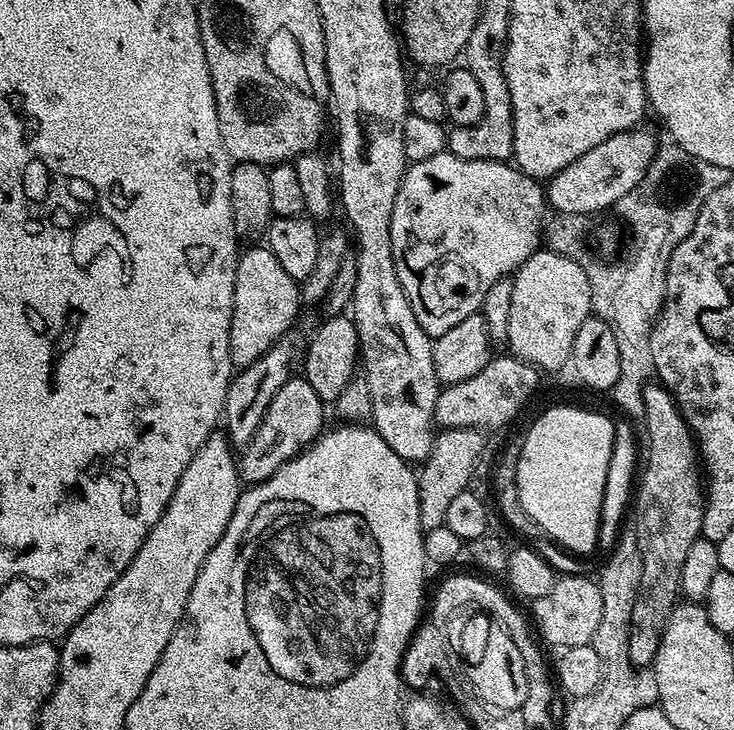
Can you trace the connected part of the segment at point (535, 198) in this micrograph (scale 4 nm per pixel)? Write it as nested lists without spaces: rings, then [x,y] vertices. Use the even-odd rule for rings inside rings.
[[[445,150],[434,154],[434,158],[426,158],[426,162],[408,164],[404,178],[400,182],[398,198],[394,202],[394,214],[390,222],[390,242],[394,246],[394,266],[398,270],[398,282],[402,282],[402,290],[406,294],[422,330],[426,330],[433,338],[446,334],[446,330],[450,330],[450,326],[458,326],[458,322],[462,322],[462,318],[466,318],[479,309],[480,303],[486,298],[486,290],[490,290],[490,286],[494,286],[494,282],[511,277],[517,268],[523,266],[541,247],[542,233],[546,227],[544,208],[546,209],[545,185],[503,160],[467,160],[458,158],[453,152]]]

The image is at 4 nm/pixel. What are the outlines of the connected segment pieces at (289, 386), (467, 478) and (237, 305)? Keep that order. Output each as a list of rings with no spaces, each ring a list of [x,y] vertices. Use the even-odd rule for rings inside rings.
[[[303,375],[289,376],[282,390],[274,394],[274,402],[270,402],[254,438],[239,453],[241,481],[248,486],[260,484],[273,476],[287,460],[294,459],[298,453],[304,451],[325,427],[324,412],[326,416],[325,401],[314,391],[314,386],[310,386]]]
[[[446,428],[435,433],[432,452],[423,461],[419,469],[416,485],[418,486],[418,518],[420,527],[427,530],[444,524],[446,510],[450,502],[469,487],[472,475],[476,472],[476,463],[484,452],[485,433],[478,428]]]
[[[248,246],[239,253],[234,278],[234,310],[230,322],[230,358],[237,369],[258,362],[278,338],[288,333],[297,323],[296,315],[302,309],[300,284],[282,270],[278,258],[267,246]]]

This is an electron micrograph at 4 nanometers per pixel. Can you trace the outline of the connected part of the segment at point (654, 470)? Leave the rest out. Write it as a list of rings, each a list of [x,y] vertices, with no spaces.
[[[649,382],[644,387],[644,414],[642,417],[644,428],[648,431],[648,461],[643,461],[642,476],[644,472],[644,481],[639,481],[638,496],[640,492],[640,517],[636,520],[636,533],[634,539],[636,548],[640,552],[640,561],[642,562],[642,578],[638,582],[638,590],[634,594],[634,610],[630,610],[630,626],[628,627],[628,657],[633,668],[644,670],[655,661],[658,654],[658,646],[660,645],[660,635],[666,630],[668,619],[672,613],[674,605],[677,603],[678,597],[681,595],[680,579],[682,578],[682,565],[686,563],[686,554],[690,554],[690,546],[694,546],[694,542],[701,539],[700,531],[702,530],[702,518],[704,517],[704,501],[706,499],[705,489],[702,487],[702,468],[698,463],[698,449],[692,431],[688,429],[688,423],[684,421],[684,416],[680,413],[680,408],[676,405],[676,399],[670,395],[668,389],[659,382]]]

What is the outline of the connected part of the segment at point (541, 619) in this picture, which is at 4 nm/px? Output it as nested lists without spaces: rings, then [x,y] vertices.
[[[561,575],[546,595],[531,601],[530,608],[536,615],[535,627],[540,627],[539,639],[545,645],[553,644],[556,650],[563,650],[591,644],[598,622],[602,622],[602,590],[593,577],[591,580],[588,576]]]

